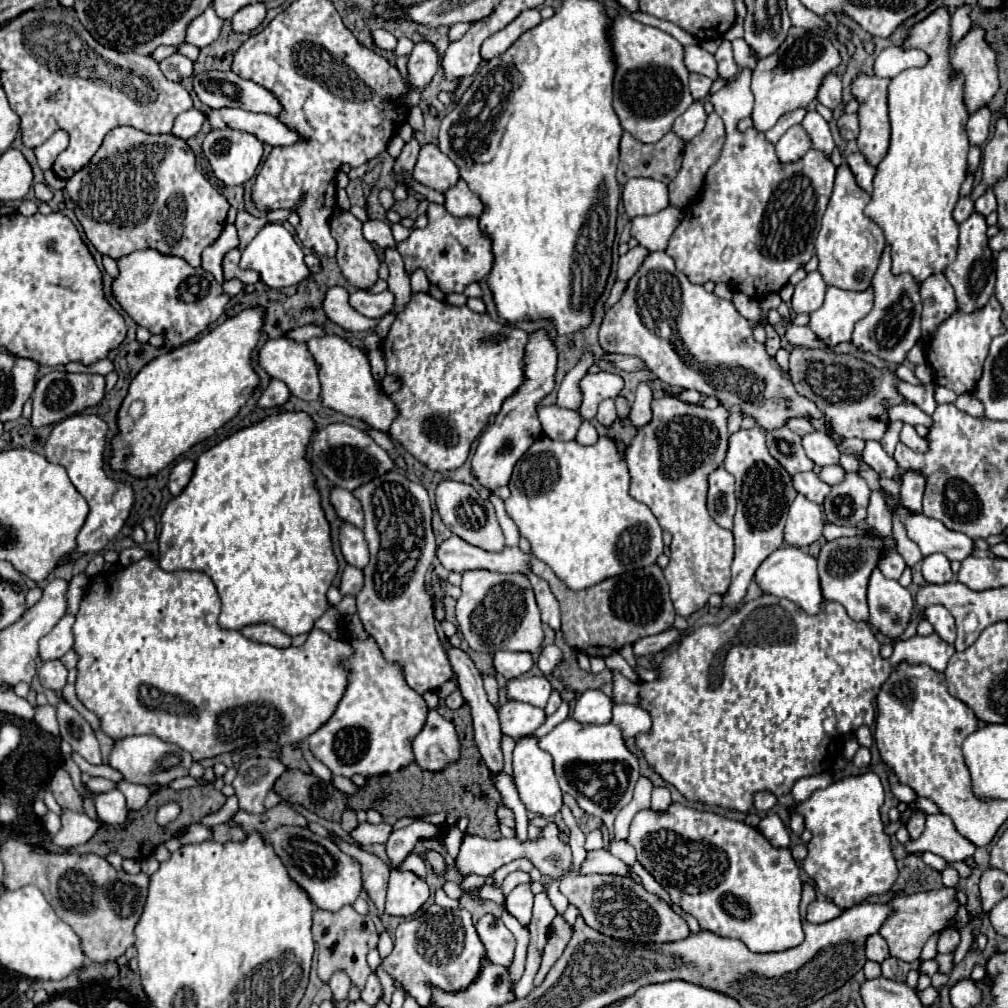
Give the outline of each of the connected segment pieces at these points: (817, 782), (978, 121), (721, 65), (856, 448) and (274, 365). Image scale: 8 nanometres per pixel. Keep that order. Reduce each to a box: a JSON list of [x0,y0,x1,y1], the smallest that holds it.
[[792,774,832,804],[968,106,992,146],[714,40,740,80],[838,438,866,452],[258,336,320,398]]

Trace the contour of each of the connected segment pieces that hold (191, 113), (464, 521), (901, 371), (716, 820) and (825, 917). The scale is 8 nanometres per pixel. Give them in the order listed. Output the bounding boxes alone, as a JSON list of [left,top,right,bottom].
[[172,108,206,140],[436,480,504,550],[896,362,928,386],[626,802,804,952],[806,900,840,924]]

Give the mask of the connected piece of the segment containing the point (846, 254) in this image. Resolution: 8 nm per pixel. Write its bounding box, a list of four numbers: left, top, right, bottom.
[816,162,886,290]

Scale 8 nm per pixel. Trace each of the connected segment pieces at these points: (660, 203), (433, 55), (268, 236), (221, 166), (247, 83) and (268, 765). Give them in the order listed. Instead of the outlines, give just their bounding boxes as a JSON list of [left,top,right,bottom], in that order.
[[622,178,668,218],[404,40,440,106],[240,224,310,288],[202,128,264,186],[192,70,282,116],[232,758,286,812]]

